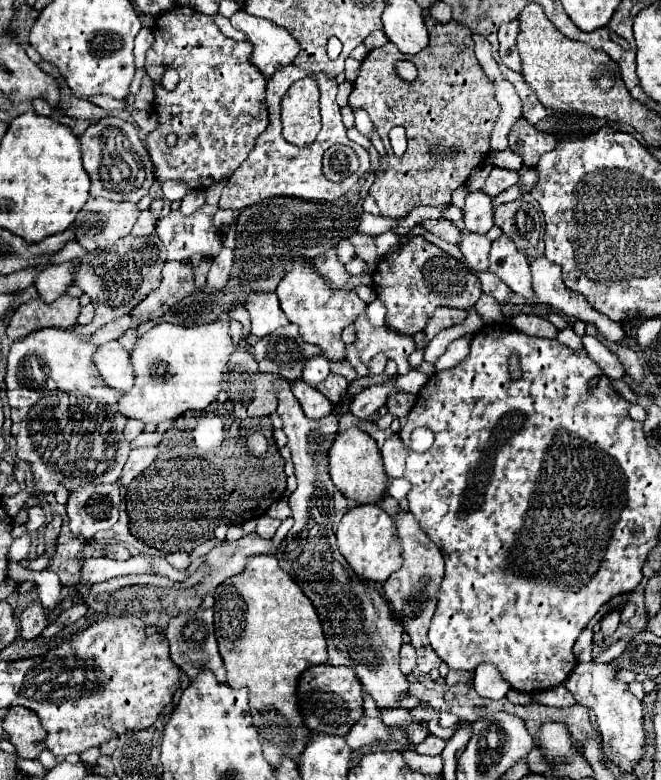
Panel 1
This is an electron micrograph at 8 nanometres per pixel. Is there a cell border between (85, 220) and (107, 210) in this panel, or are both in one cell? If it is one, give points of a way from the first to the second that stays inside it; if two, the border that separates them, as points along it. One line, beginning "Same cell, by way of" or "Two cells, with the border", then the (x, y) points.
Same cell, by way of (94, 218)

